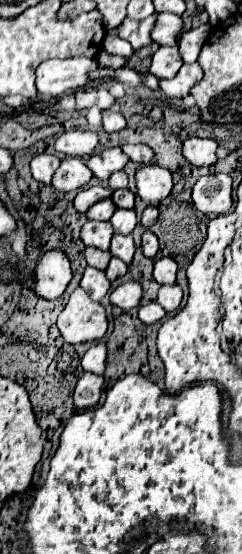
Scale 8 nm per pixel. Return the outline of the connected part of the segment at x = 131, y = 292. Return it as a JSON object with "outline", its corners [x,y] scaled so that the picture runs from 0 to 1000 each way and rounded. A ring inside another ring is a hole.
{"outline":[[[512,509],[496,513],[463,531],[455,531],[455,545],[504,560],[554,560],[579,552],[587,542],[587,516],[579,509]]]}

